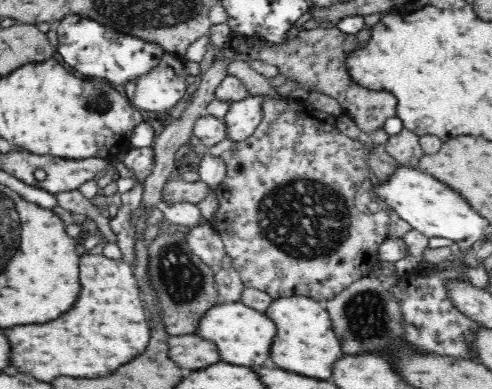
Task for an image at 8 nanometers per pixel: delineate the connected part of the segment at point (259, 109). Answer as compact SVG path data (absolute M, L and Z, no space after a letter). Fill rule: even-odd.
M248 96L243 100L231 103L224 121L228 126L228 138L243 141L252 135L260 122L264 120L264 102L267 96Z

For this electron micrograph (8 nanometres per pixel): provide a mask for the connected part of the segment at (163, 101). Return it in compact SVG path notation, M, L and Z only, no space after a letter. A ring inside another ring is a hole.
M166 52L160 60L160 65L151 74L124 84L127 99L138 109L148 112L168 112L186 99L187 76L181 58L176 57L173 53Z

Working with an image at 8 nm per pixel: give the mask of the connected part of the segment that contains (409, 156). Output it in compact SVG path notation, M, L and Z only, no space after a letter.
M403 127L398 134L390 135L383 147L399 167L419 170L420 160L425 155L419 140L420 137L412 130Z

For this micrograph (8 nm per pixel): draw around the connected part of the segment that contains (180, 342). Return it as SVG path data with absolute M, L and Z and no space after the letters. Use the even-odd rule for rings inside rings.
M198 333L174 336L170 338L168 344L170 344L172 360L176 360L180 366L190 370L202 370L206 366L222 361L218 344L198 336Z

